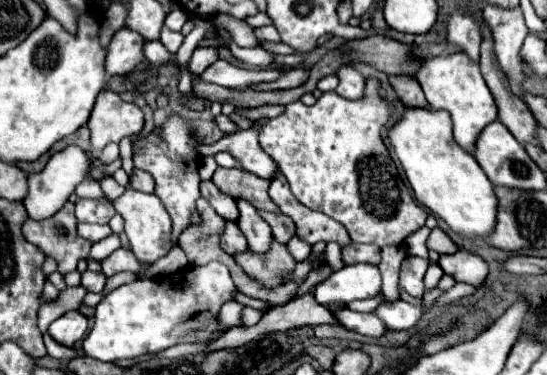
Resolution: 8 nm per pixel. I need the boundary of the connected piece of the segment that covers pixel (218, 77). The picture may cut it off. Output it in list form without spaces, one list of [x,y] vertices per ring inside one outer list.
[[[222,59],[212,63],[204,71],[204,79],[208,79],[210,83],[218,83],[224,87],[236,87],[236,89],[244,89],[244,87],[248,87],[248,83],[256,83],[256,81],[274,81],[280,75],[284,75],[282,69],[252,71],[252,69],[236,67],[228,61],[222,61]]]

